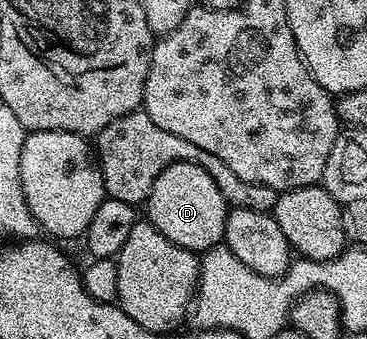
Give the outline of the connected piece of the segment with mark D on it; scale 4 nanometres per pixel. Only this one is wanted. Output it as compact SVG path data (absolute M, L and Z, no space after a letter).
M177 161L164 167L164 171L160 171L160 175L156 175L156 183L152 183L152 191L146 196L144 202L145 216L156 227L156 231L160 231L165 237L172 239L172 243L190 249L199 255L205 253L207 249L223 244L227 212L228 206L220 187L216 187L216 179L212 179L212 175L208 175L208 171L204 171L204 167L187 161Z

